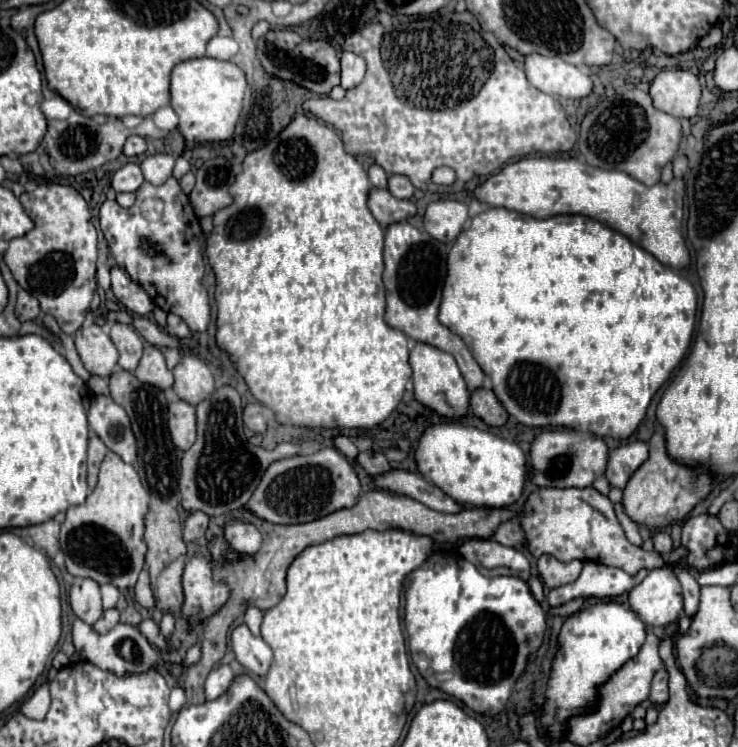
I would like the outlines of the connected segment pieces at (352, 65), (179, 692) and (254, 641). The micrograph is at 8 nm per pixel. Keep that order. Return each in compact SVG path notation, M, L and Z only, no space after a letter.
M353 52L341 54L341 86L345 90L357 86L365 76L365 60Z
M175 686L173 690L171 690L171 700L169 700L169 708L173 710L173 712L179 712L181 708L185 706L185 690L181 688L181 686Z
M245 624L237 626L231 634L231 644L237 662L251 676L267 676L267 670L273 660L271 648L263 642L261 636L253 636Z

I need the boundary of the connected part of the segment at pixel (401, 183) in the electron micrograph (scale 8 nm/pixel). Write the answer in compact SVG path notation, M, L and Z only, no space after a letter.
M403 174L389 176L389 180L387 180L387 190L389 190L395 198L411 198L411 196L413 196L413 186L411 186L409 178L403 176Z

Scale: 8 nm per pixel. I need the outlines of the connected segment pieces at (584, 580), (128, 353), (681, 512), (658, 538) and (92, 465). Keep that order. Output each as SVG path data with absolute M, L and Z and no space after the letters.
M585 562L581 576L565 586L553 588L547 594L549 606L561 606L575 598L615 598L625 592L631 592L643 578L645 570L637 576L623 572L621 568L609 568L597 562Z
M113 324L111 340L113 340L115 348L119 350L119 366L123 370L133 372L143 354L143 340L137 334L137 330L127 324Z
M655 432L649 440L649 458L635 470L629 478L627 486L623 488L623 512L635 522L643 524L649 530L663 528L671 522L683 520L691 508L695 508L703 498L711 494L715 488L713 476L703 468L687 468L673 462L665 450L665 436L663 432Z
M659 532L653 536L653 542L655 542L655 550L661 552L661 554L669 554L673 550L673 540L669 534L665 532Z
M91 432L91 436L89 436L89 458L87 458L87 468L89 468L87 482L89 482L89 488L91 488L91 490L95 488L97 474L99 474L99 464L101 464L101 460L103 460L105 452L107 452L105 444L99 440L97 434Z

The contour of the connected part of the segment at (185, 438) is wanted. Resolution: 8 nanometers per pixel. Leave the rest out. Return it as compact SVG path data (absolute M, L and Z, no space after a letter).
M183 400L169 404L169 434L177 448L189 450L195 442L195 408Z

